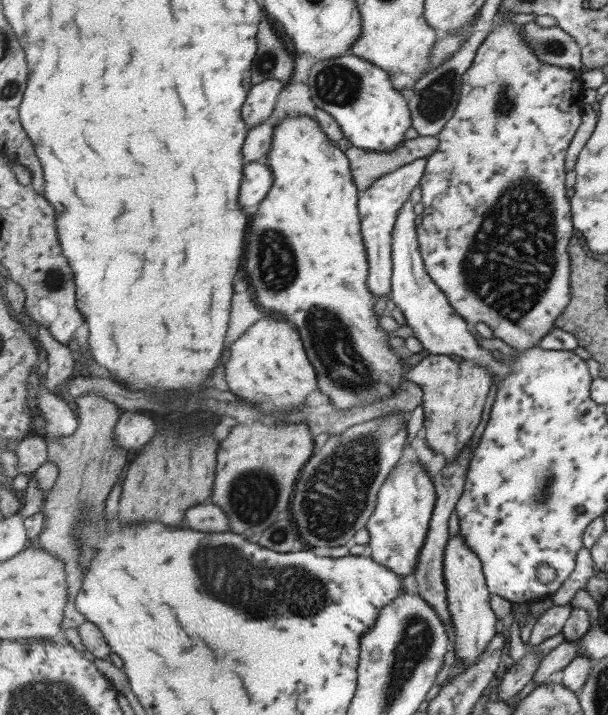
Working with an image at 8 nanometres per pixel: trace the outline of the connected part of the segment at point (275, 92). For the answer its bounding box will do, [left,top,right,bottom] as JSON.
[243,78,288,130]

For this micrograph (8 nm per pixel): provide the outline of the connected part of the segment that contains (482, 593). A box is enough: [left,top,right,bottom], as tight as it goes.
[444,532,497,671]

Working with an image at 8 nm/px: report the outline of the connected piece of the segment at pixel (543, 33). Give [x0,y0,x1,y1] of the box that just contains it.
[523,21,582,70]

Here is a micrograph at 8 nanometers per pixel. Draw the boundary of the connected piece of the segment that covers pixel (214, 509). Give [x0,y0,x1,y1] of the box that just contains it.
[185,501,231,533]

